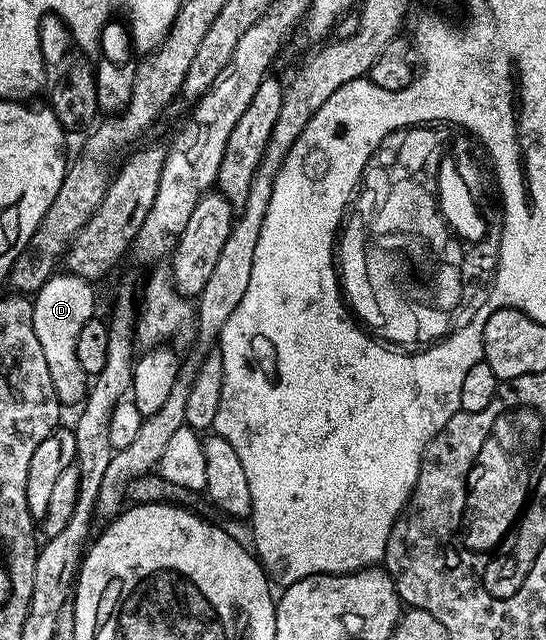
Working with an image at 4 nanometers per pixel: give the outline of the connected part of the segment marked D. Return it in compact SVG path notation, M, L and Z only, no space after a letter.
M57 271L32 298L35 335L39 335L43 355L47 358L47 371L51 371L51 383L65 407L84 402L87 392L87 374L83 367L79 367L79 354L75 347L79 344L83 323L95 316L93 289L94 286L81 277L68 271Z

